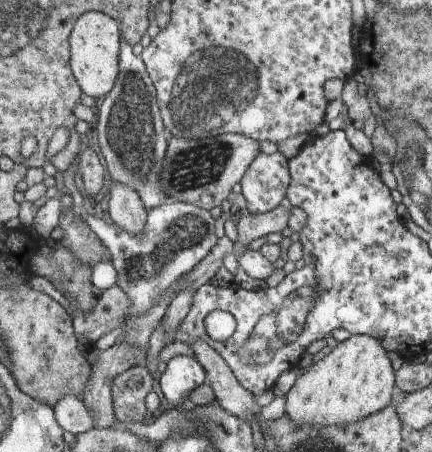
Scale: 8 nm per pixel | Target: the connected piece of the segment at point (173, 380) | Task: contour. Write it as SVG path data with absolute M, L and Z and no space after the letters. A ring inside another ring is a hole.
M175 356L167 363L162 373L160 386L165 399L173 407L181 407L181 401L205 381L205 370L193 357Z

